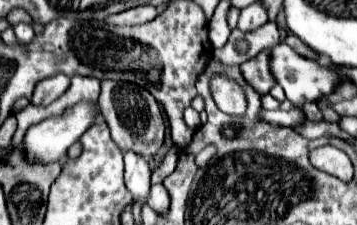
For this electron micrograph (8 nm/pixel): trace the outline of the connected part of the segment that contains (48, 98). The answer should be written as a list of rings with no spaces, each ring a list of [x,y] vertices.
[[[67,75],[47,77],[47,79],[37,83],[37,87],[33,91],[33,97],[31,97],[31,103],[33,105],[49,105],[57,97],[61,97],[67,87],[69,87],[69,77]]]

